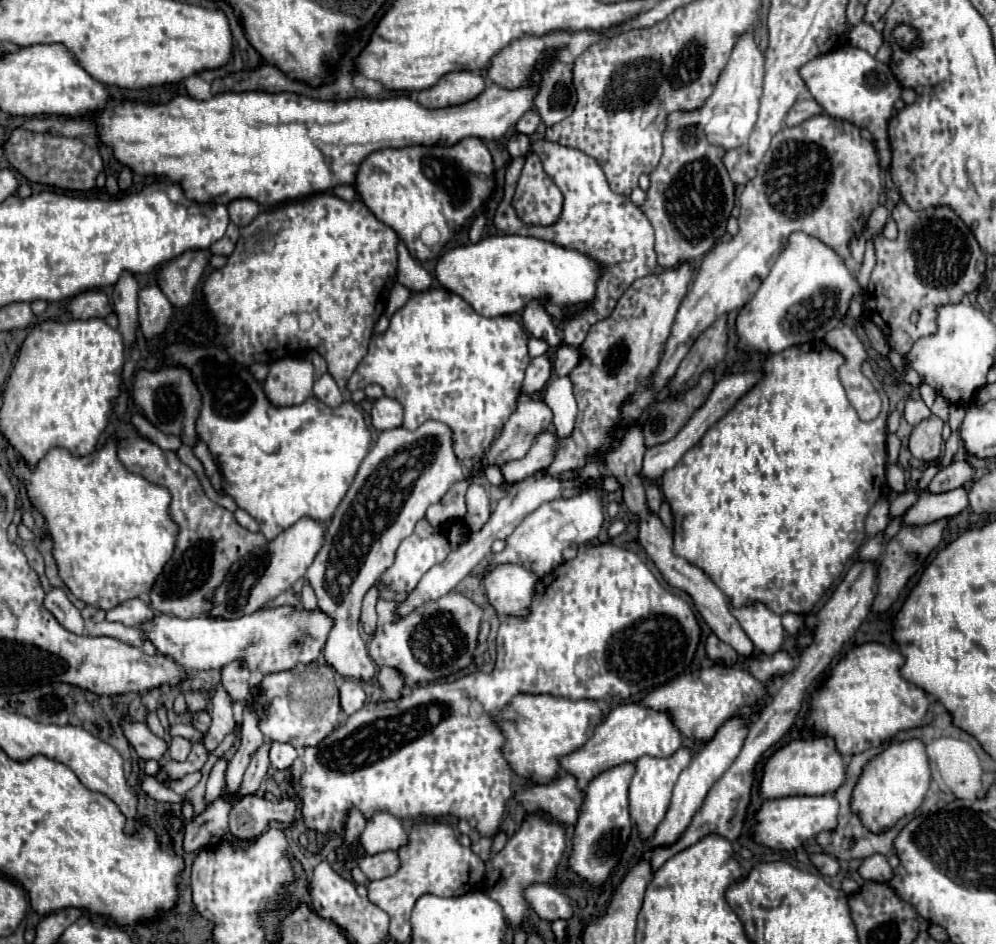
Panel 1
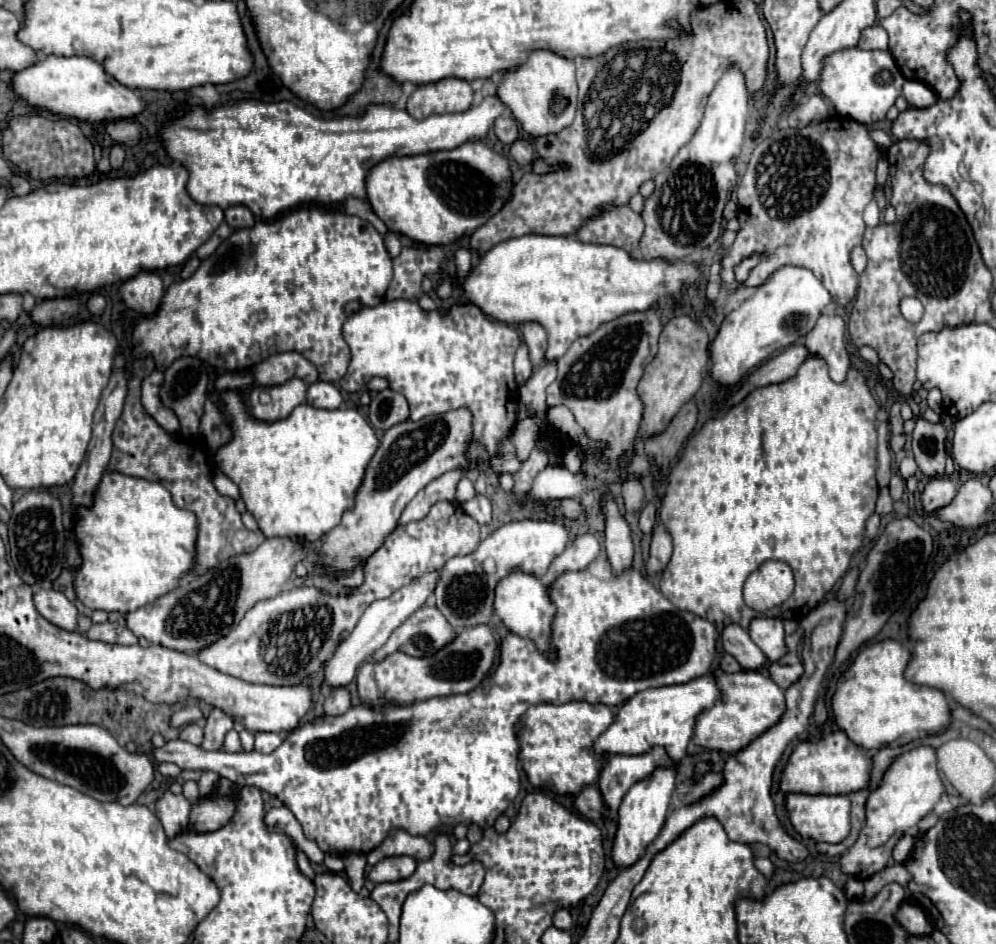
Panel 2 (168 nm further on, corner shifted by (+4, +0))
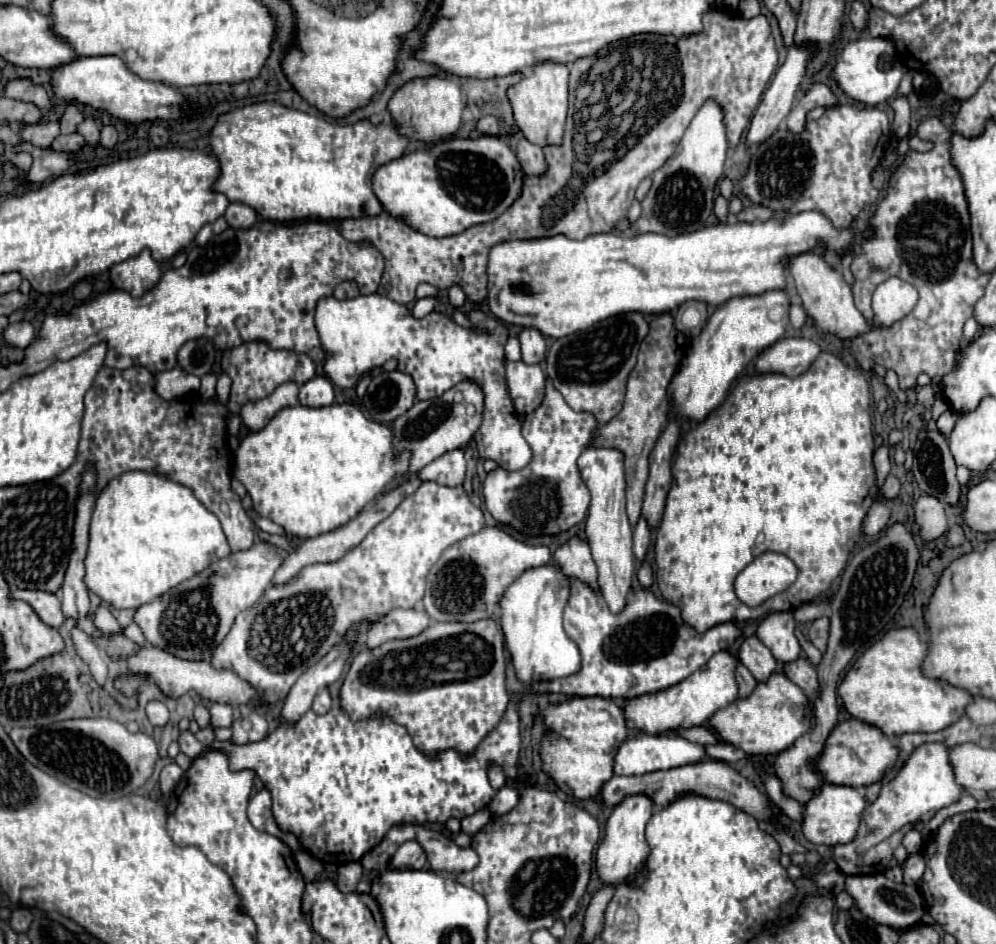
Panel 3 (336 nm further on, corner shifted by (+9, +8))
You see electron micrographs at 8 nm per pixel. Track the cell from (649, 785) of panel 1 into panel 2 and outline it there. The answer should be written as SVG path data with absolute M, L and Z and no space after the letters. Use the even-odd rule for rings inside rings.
M659 768L645 780L639 780L635 786L631 786L631 790L625 794L619 806L617 832L613 840L613 862L617 868L633 866L647 852L647 846L657 838L657 834L665 824L673 790L675 790L675 772L671 768Z

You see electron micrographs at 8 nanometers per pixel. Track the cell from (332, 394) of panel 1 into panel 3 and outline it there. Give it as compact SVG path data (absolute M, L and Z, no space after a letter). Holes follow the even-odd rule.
M316 376L300 386L300 404L328 406L330 402L334 402L334 388L326 376Z

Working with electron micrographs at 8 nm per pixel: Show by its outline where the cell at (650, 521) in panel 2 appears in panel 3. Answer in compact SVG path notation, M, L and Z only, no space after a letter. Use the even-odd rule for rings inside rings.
M642 516L638 520L638 524L634 526L634 554L638 560L646 558L648 546L650 546L650 528L646 524L646 518Z

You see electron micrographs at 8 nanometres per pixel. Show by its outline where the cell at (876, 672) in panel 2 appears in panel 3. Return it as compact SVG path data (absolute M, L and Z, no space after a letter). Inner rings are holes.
M892 628L882 638L873 641L864 650L864 654L852 664L852 668L846 672L844 680L838 686L838 696L844 702L844 708L860 722L866 722L870 726L876 726L882 730L888 738L898 738L902 734L912 732L938 732L956 722L964 708L972 702L972 696L966 690L954 688L942 680L930 680L924 678L920 672L920 662L926 654L926 642L920 644L920 636L912 628Z

